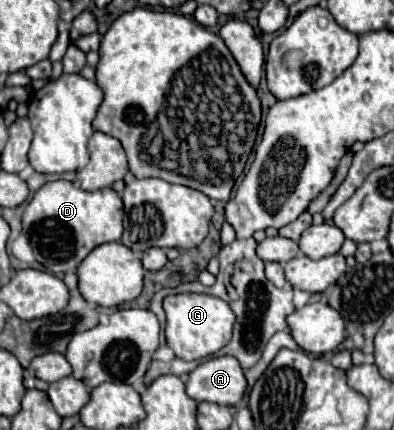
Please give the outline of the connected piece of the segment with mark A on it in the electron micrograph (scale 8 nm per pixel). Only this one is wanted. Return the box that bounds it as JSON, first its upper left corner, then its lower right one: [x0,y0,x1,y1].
[187,356,245,406]

